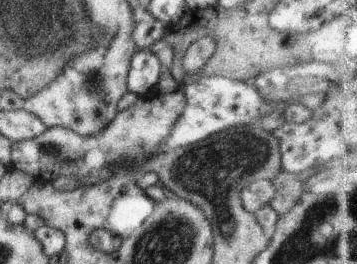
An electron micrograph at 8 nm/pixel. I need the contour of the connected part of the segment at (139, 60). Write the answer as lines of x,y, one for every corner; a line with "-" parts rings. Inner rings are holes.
148,49
137,50
131,61
131,70
126,80
127,91
143,96
157,86
160,70
160,60

